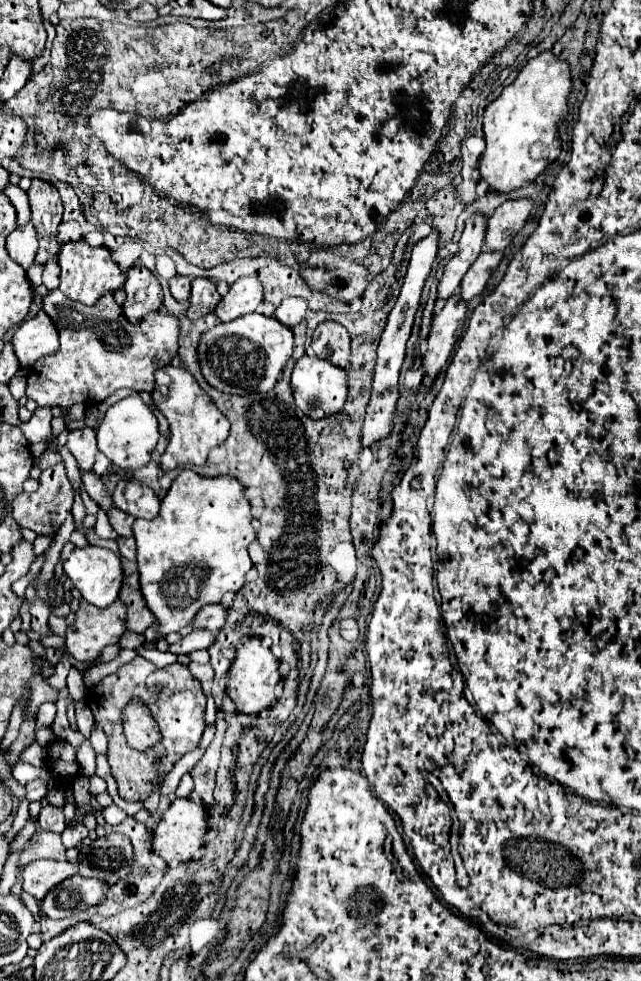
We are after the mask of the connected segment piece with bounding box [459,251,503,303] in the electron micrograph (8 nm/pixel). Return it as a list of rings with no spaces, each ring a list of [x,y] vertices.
[[[483,251],[477,261],[469,267],[469,271],[463,275],[463,281],[461,281],[461,289],[459,289],[459,295],[465,303],[469,303],[473,297],[477,297],[483,289],[485,289],[485,283],[491,275],[491,271],[499,265],[503,253],[489,253],[489,251]]]

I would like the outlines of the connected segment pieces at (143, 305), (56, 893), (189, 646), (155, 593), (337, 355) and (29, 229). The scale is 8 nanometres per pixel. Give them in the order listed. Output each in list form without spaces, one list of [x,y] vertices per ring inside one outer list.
[[[131,267],[125,273],[123,291],[127,293],[121,309],[131,323],[139,323],[145,315],[157,311],[163,303],[163,291],[159,279],[145,267]]]
[[[73,875],[71,879],[53,887],[41,903],[43,917],[63,919],[69,915],[79,915],[87,907],[97,905],[105,897],[107,885],[99,879],[85,879],[81,875]]]
[[[191,631],[181,641],[171,643],[169,651],[175,655],[179,655],[179,653],[189,655],[195,649],[207,649],[213,641],[215,641],[215,633],[211,633],[211,631]]]
[[[183,469],[181,475],[173,481],[169,493],[161,501],[161,511],[155,519],[135,519],[133,535],[137,541],[141,595],[157,619],[157,637],[177,633],[193,621],[203,605],[219,603],[225,593],[237,593],[243,587],[245,575],[253,565],[247,553],[249,543],[255,539],[251,521],[251,505],[243,495],[243,485],[235,477],[207,479],[193,473],[191,469]]]
[[[323,321],[311,335],[311,351],[337,367],[349,367],[351,337],[337,321]]]
[[[31,223],[19,225],[9,237],[7,237],[7,251],[13,261],[29,269],[33,263],[33,257],[37,253],[37,235]]]

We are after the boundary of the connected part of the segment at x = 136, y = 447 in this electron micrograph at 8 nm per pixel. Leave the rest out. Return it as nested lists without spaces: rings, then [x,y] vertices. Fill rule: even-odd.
[[[139,395],[125,397],[125,399],[117,401],[115,405],[111,405],[105,413],[105,419],[101,421],[101,425],[97,429],[99,451],[105,453],[113,465],[117,465],[119,469],[125,469],[125,471],[135,471],[135,469],[145,467],[151,459],[157,439],[159,439],[157,419],[151,413],[151,409],[141,401]]]

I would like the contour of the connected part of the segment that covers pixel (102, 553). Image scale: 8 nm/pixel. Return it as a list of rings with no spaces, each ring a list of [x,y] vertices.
[[[87,545],[87,547],[81,547],[81,549],[75,547],[71,551],[71,557],[63,563],[63,571],[71,579],[75,589],[79,589],[83,599],[97,605],[97,607],[107,607],[119,597],[123,571],[121,571],[119,555],[115,551],[109,551],[109,549],[103,549],[103,547],[93,547],[93,545]]]

